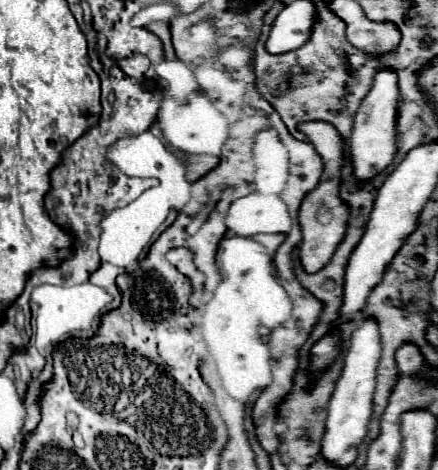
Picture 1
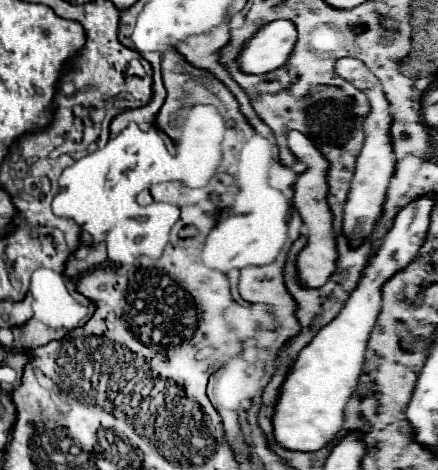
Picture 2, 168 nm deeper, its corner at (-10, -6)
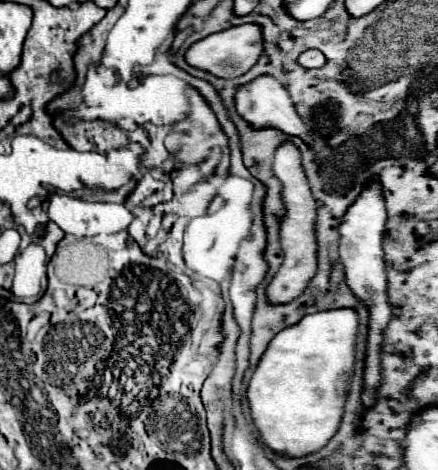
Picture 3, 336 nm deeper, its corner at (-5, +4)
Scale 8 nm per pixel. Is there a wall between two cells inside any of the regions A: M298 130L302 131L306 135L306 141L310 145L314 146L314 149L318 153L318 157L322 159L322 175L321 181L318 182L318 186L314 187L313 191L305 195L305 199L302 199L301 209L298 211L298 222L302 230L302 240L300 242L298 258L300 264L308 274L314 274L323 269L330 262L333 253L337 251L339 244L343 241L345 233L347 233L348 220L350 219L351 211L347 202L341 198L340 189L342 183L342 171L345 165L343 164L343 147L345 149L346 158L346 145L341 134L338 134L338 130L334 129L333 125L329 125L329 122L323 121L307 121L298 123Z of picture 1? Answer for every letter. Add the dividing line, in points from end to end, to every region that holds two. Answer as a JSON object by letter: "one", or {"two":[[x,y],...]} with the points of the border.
{"A":"one"}

